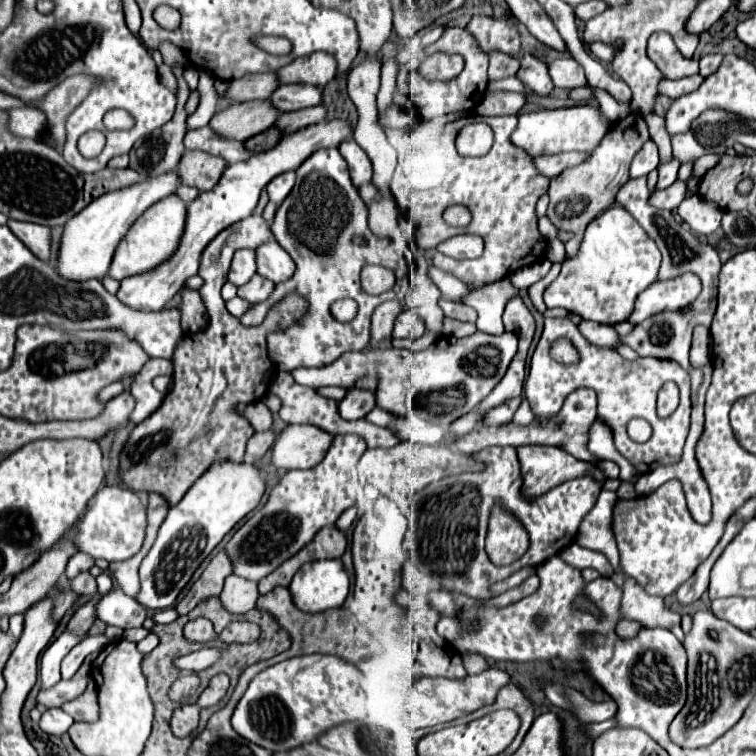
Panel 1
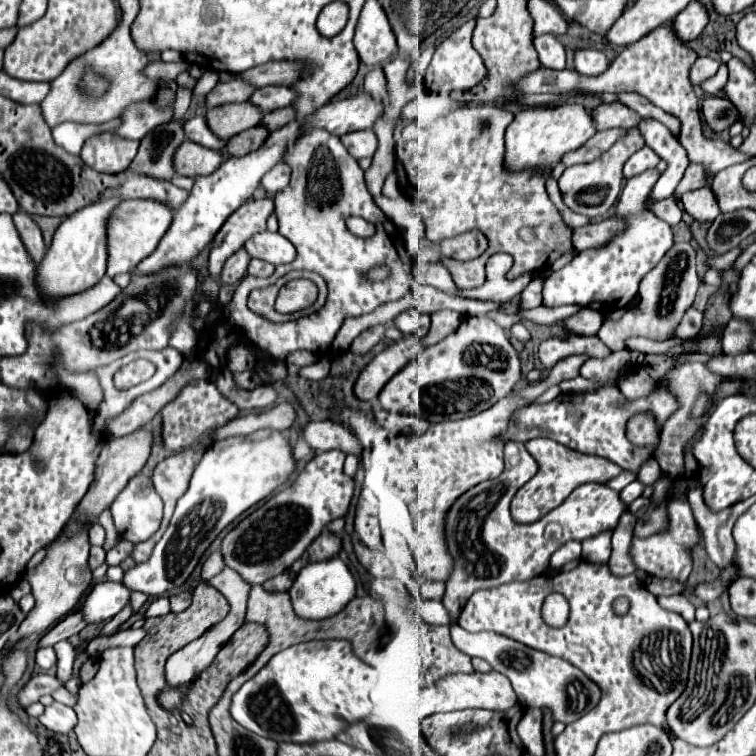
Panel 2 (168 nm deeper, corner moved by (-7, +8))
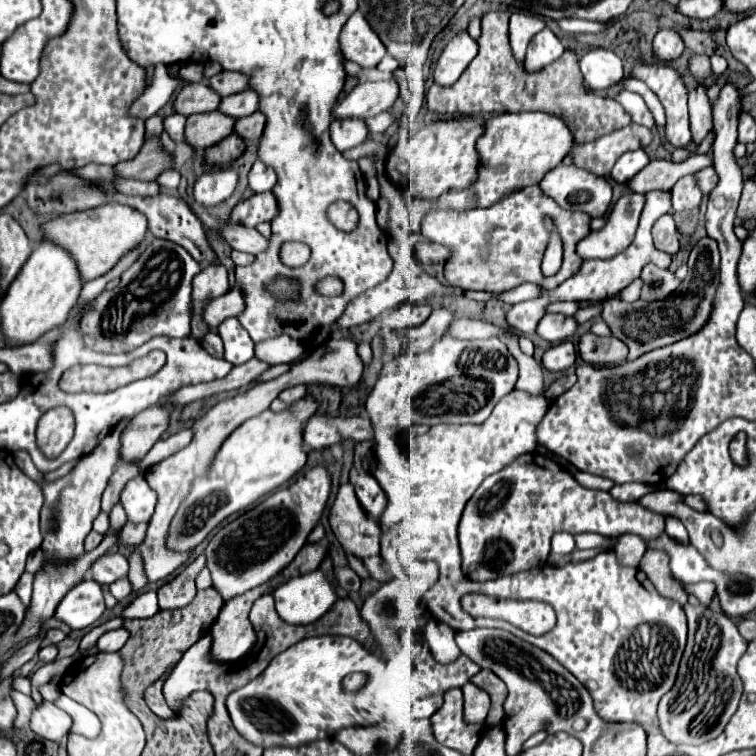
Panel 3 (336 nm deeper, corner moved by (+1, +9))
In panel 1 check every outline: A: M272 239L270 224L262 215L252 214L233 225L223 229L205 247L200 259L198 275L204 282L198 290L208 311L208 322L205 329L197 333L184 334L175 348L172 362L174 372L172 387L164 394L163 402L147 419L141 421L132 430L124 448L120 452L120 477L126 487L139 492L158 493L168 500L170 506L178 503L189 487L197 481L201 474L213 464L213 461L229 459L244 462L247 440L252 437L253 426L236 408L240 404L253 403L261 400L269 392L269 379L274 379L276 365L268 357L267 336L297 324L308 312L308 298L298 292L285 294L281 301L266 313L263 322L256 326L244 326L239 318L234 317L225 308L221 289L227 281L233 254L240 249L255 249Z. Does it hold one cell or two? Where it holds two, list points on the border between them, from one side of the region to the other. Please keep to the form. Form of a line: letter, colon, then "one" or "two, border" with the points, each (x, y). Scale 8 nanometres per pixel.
A: one

